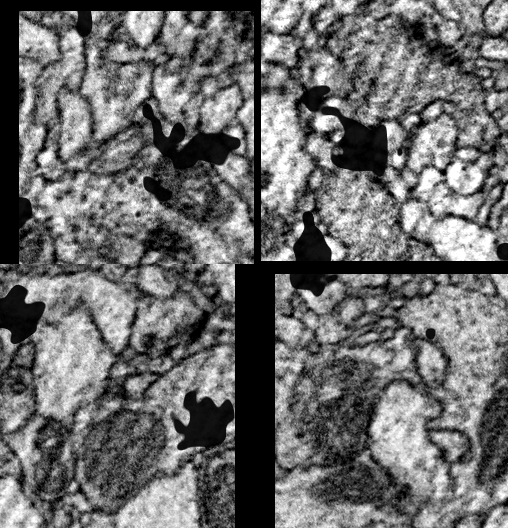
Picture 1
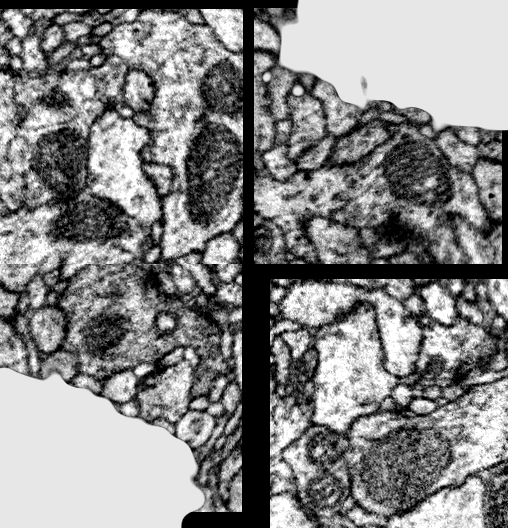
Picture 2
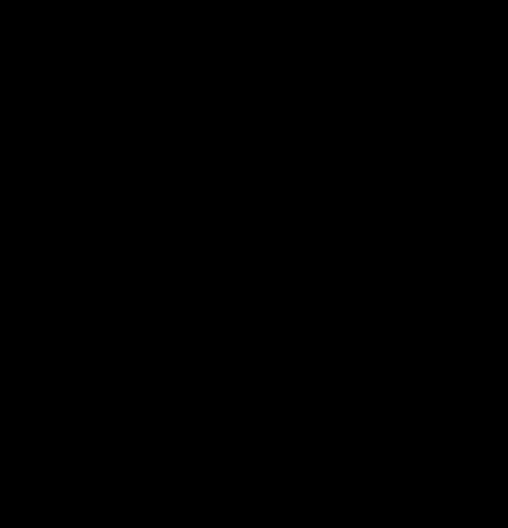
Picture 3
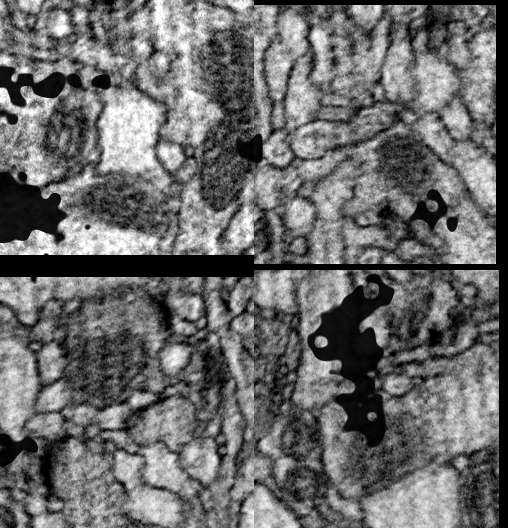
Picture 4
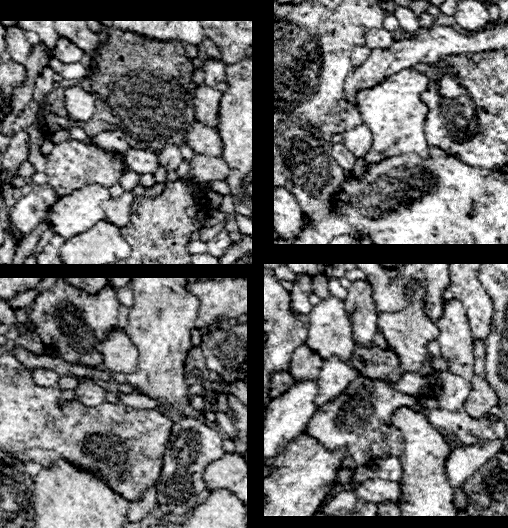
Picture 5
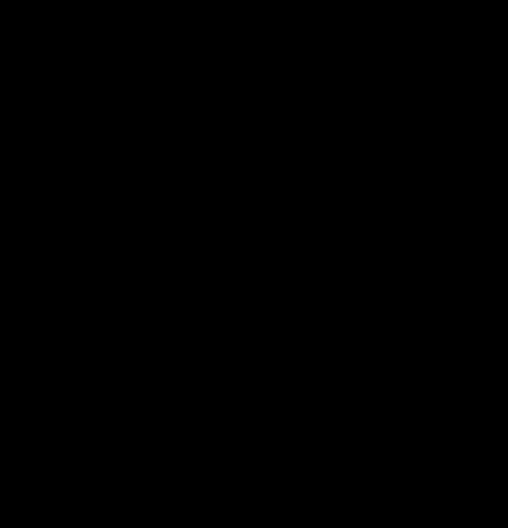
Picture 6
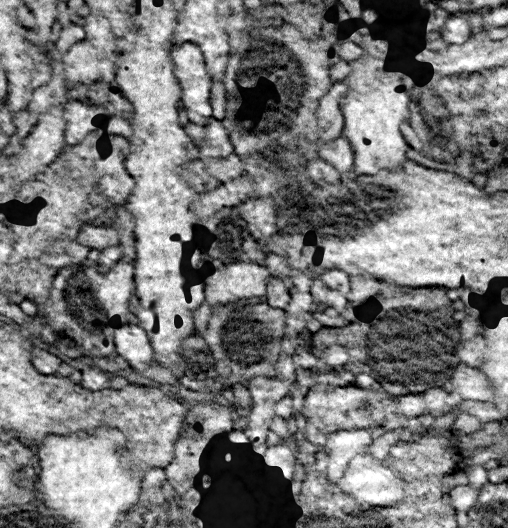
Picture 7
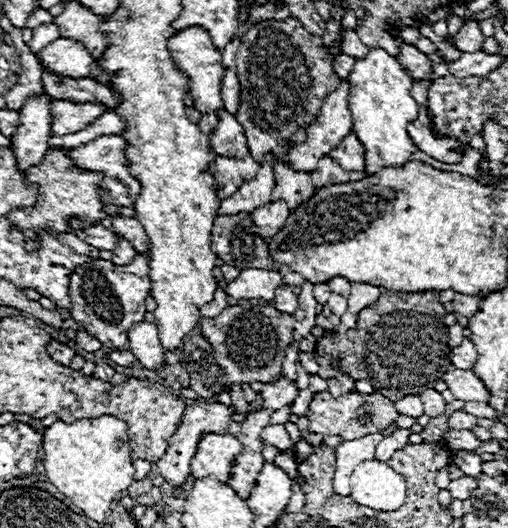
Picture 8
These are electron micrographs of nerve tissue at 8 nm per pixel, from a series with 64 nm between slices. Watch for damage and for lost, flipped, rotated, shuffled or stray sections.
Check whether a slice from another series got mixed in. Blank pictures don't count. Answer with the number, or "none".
none

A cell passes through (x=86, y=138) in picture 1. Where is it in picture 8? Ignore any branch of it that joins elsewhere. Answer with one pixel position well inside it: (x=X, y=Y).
(x=198, y=57)

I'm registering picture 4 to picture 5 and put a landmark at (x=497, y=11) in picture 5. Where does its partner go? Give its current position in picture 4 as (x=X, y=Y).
(x=28, y=20)

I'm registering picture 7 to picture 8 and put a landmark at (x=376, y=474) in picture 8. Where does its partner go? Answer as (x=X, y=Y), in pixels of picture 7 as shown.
(x=374, y=468)

